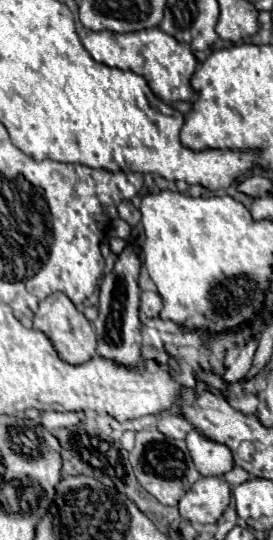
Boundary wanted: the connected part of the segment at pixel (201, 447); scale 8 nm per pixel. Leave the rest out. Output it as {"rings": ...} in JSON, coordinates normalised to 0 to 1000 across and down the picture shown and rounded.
{"rings":[[[703,796],[681,807],[681,822],[740,881],[821,881],[857,867],[850,833],[828,822],[755,811],[733,796]]]}

